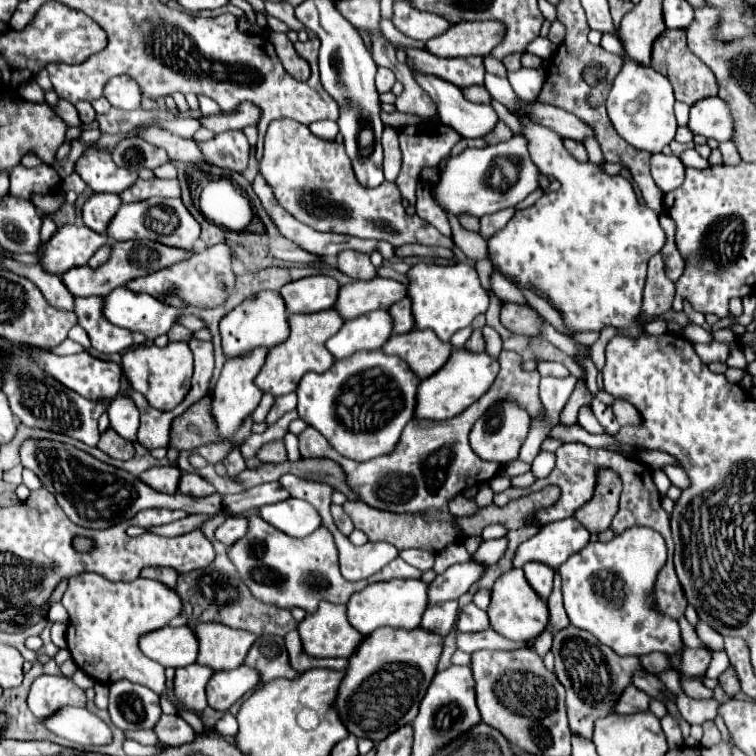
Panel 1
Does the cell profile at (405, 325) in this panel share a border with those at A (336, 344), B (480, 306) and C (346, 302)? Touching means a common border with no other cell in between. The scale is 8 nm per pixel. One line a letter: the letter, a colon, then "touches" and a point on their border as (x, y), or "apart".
A: touches (392, 320)
B: touches (411, 310)
C: touches (396, 301)

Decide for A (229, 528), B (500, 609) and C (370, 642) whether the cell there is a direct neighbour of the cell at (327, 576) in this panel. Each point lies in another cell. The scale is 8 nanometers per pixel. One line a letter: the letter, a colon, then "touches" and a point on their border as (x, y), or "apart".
A: touches (243, 536)
B: apart
C: apart

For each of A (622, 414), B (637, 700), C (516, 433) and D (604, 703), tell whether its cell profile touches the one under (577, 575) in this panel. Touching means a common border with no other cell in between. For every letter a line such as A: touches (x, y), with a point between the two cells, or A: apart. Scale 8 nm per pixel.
A: apart
B: apart
C: apart
D: touches (602, 643)

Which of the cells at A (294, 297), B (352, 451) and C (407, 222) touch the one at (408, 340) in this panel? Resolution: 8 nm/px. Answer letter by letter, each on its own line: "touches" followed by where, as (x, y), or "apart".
A: apart
B: touches (403, 360)
C: apart

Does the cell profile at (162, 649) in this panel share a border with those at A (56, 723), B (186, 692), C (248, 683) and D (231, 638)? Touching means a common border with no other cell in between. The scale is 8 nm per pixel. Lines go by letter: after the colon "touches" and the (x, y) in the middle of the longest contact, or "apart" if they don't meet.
A: apart
B: touches (186, 665)
C: apart
D: touches (198, 643)

